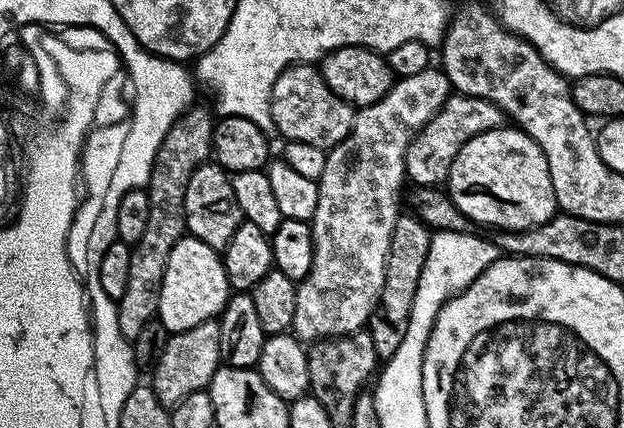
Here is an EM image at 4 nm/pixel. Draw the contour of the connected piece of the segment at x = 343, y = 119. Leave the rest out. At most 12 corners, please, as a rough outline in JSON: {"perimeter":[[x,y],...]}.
{"perimeter":[[291,65],[270,92],[278,137],[335,149],[355,106],[321,68]]}

